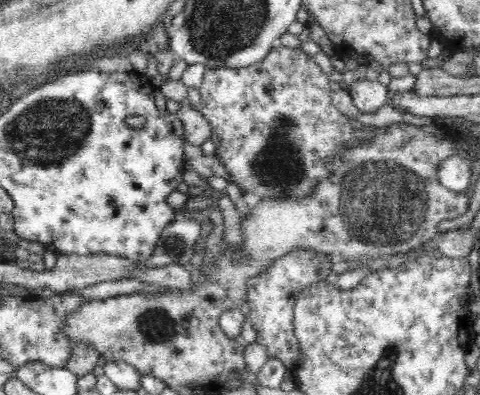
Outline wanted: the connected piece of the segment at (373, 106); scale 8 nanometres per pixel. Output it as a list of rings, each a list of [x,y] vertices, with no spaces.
[[[359,80],[347,91],[361,113],[375,113],[388,103],[387,88],[378,80]]]

